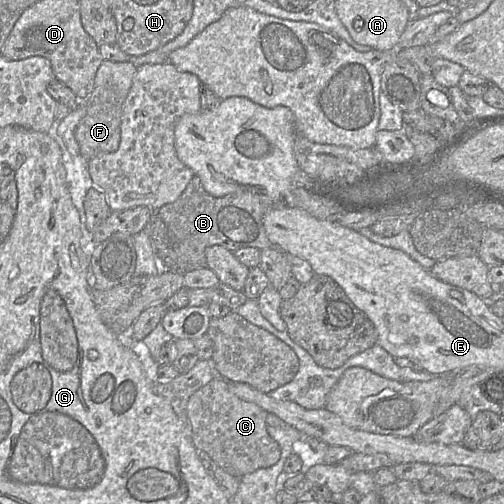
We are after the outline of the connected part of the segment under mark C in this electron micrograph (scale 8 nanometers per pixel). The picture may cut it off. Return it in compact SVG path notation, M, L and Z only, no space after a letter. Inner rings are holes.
M216 376L189 398L187 423L191 441L199 453L233 476L241 477L272 466L280 459L281 451L267 432L267 414L257 404L237 397L229 389L228 381Z

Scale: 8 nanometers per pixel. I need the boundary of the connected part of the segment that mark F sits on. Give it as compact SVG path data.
M102 61L94 79L92 93L85 100L86 114L75 129L80 155L87 161L100 153L115 152L120 143L123 104L132 85L137 68L130 62Z

